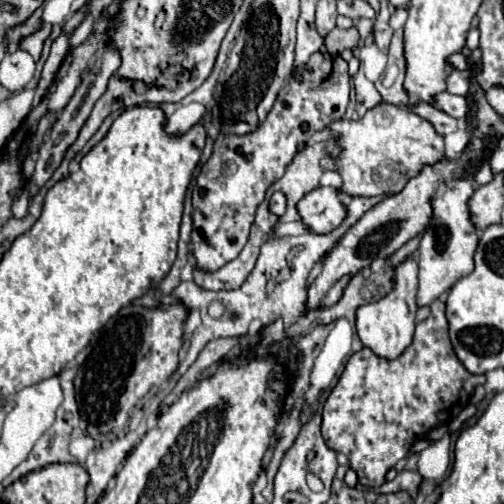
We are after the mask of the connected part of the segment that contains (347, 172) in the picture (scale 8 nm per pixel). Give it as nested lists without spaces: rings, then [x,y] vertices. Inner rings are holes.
[[[380,102],[360,120],[336,120],[330,124],[330,130],[338,134],[334,144],[340,154],[334,158],[334,164],[342,178],[340,192],[348,196],[398,194],[422,166],[446,158],[442,136],[434,132],[430,122],[388,102]]]

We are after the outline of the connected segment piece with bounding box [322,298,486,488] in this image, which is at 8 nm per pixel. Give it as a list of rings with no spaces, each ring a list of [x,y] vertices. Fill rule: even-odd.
[[[444,298],[436,300],[430,310],[430,316],[416,326],[414,342],[404,350],[400,358],[386,360],[372,354],[372,350],[368,348],[356,352],[348,360],[336,388],[326,400],[322,414],[322,438],[328,448],[332,448],[334,452],[342,452],[350,460],[350,468],[358,474],[360,484],[366,488],[378,488],[384,482],[386,472],[410,452],[416,440],[422,440],[434,426],[448,424],[452,418],[456,418],[468,404],[474,386],[484,384],[486,380],[484,376],[470,374],[456,358],[448,338]]]

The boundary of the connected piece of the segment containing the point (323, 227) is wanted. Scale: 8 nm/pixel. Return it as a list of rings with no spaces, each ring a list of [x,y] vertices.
[[[316,188],[296,206],[300,220],[314,234],[328,234],[346,218],[346,206],[340,202],[336,188]]]

